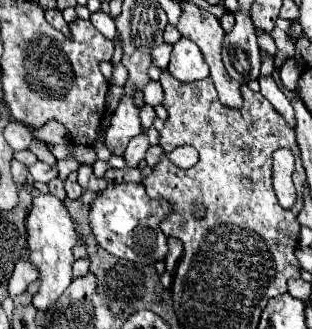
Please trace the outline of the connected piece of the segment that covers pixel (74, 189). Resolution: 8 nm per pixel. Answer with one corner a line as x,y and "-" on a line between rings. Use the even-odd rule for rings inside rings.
70,174
70,176
68,176
64,188
66,188
66,194
68,194
70,200
76,200
76,198
82,196
82,188
80,188
80,184
78,184
78,180
76,180
76,174

